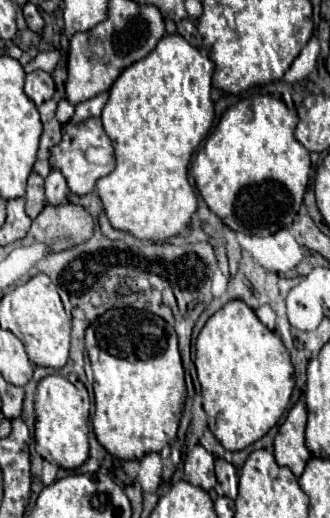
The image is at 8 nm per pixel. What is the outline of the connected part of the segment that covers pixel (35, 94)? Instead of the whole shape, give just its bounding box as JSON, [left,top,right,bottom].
[25,70,55,106]

